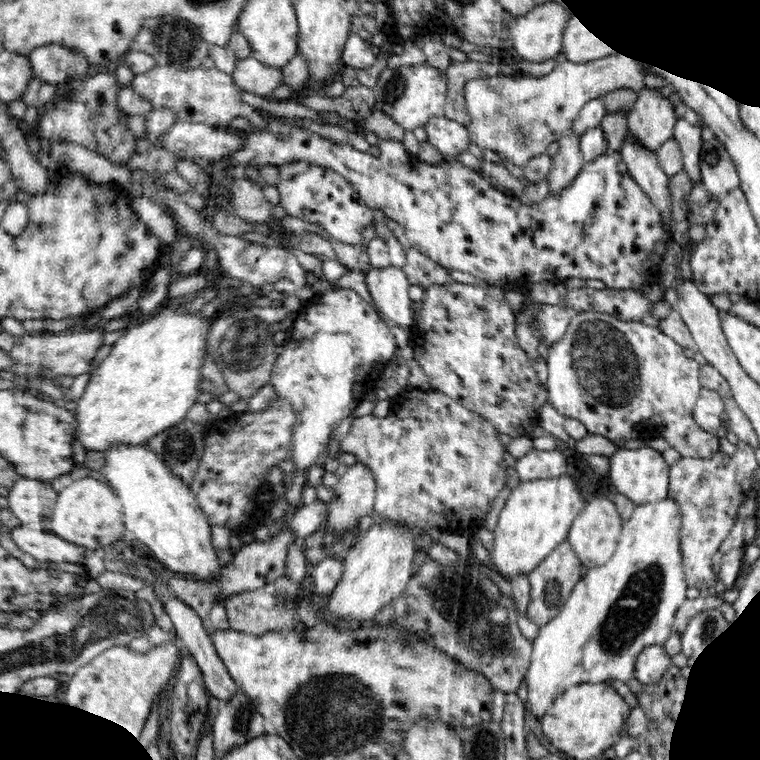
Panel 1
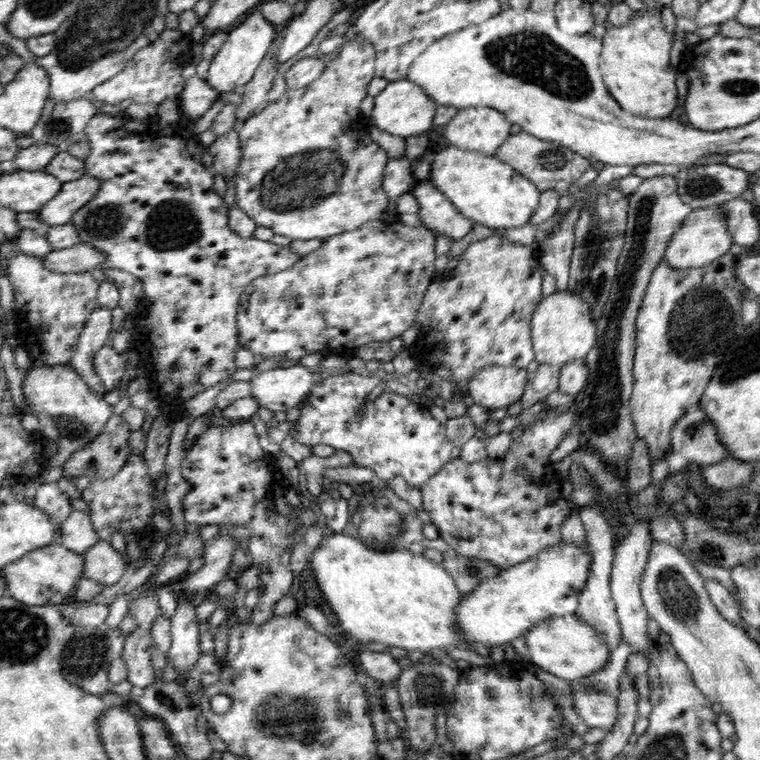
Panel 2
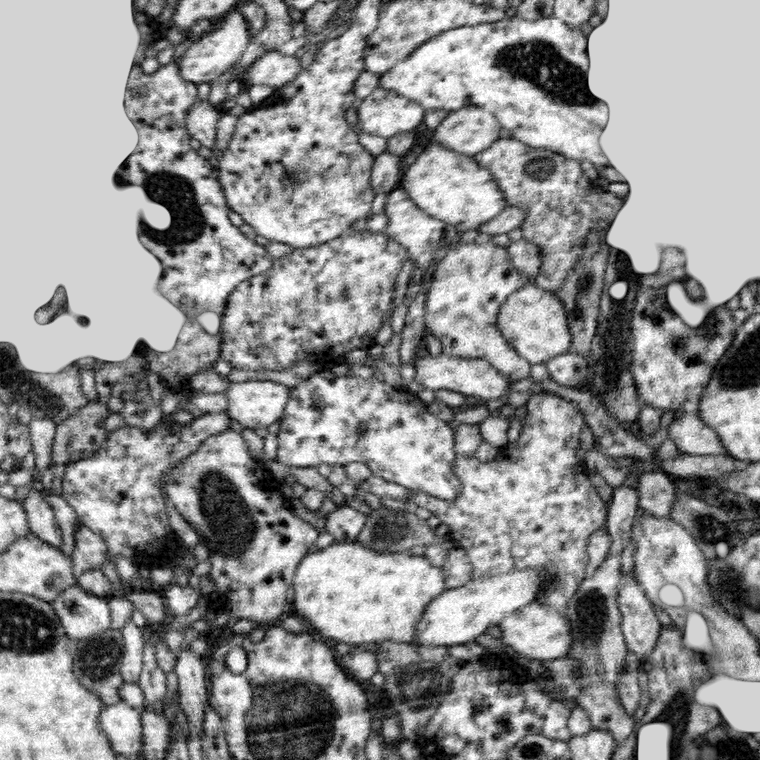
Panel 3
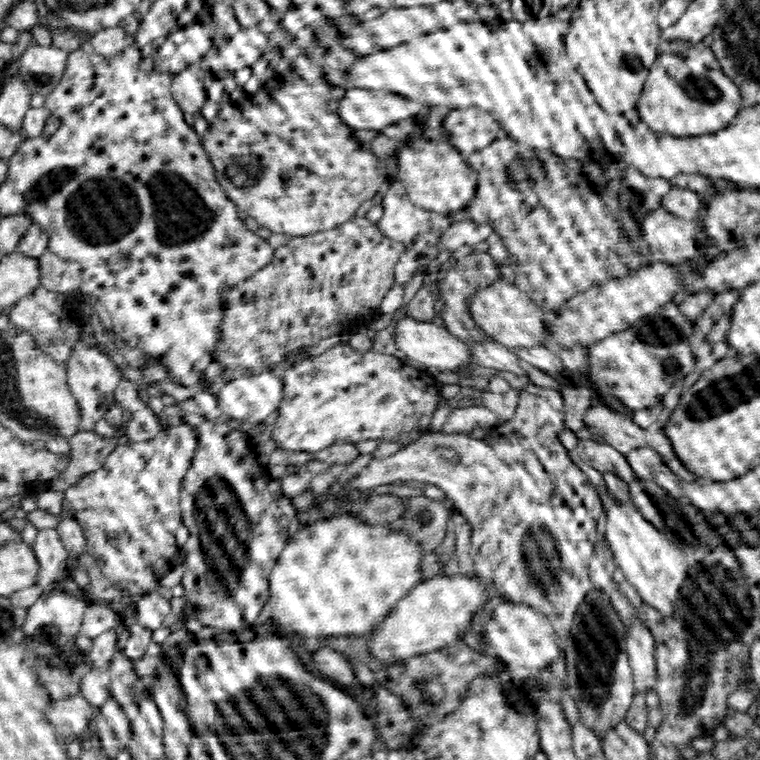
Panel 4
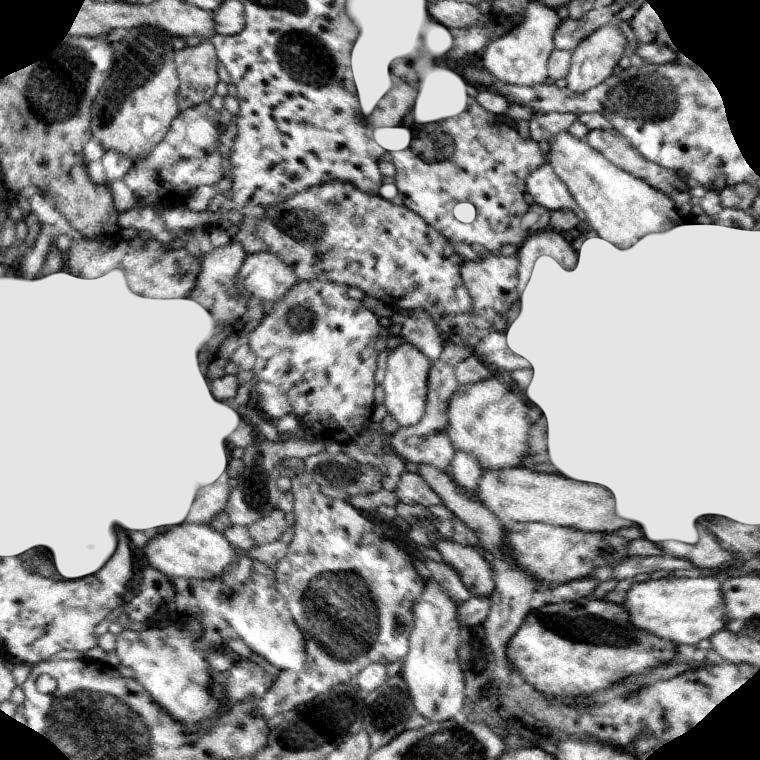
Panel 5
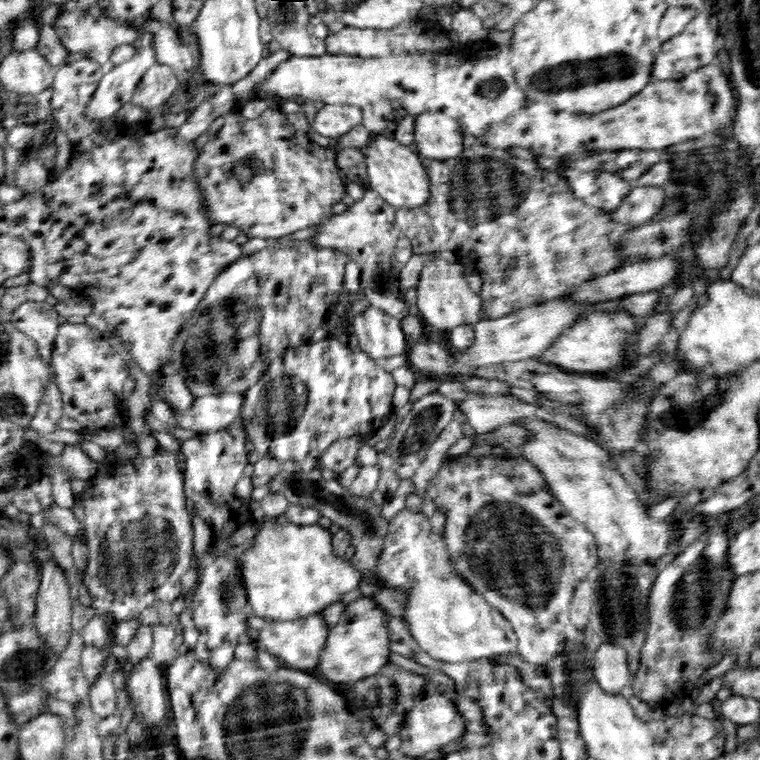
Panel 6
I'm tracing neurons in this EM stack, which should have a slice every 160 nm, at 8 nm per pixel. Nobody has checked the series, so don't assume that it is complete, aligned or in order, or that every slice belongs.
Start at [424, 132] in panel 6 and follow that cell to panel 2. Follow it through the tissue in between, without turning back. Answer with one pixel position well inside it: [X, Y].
[485, 131]

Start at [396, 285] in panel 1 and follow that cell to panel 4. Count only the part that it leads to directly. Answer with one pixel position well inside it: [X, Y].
[257, 398]

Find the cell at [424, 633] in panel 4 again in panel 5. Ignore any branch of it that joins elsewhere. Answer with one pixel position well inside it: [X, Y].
[198, 551]

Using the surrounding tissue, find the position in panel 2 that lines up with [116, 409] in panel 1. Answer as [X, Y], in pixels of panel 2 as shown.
[453, 627]

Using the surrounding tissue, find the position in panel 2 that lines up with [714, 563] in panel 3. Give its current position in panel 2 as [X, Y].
[700, 575]

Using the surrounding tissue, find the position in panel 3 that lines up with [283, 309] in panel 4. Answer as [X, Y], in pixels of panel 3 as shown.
[264, 319]

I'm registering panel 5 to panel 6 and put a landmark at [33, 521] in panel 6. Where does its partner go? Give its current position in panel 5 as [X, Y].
[16, 227]

